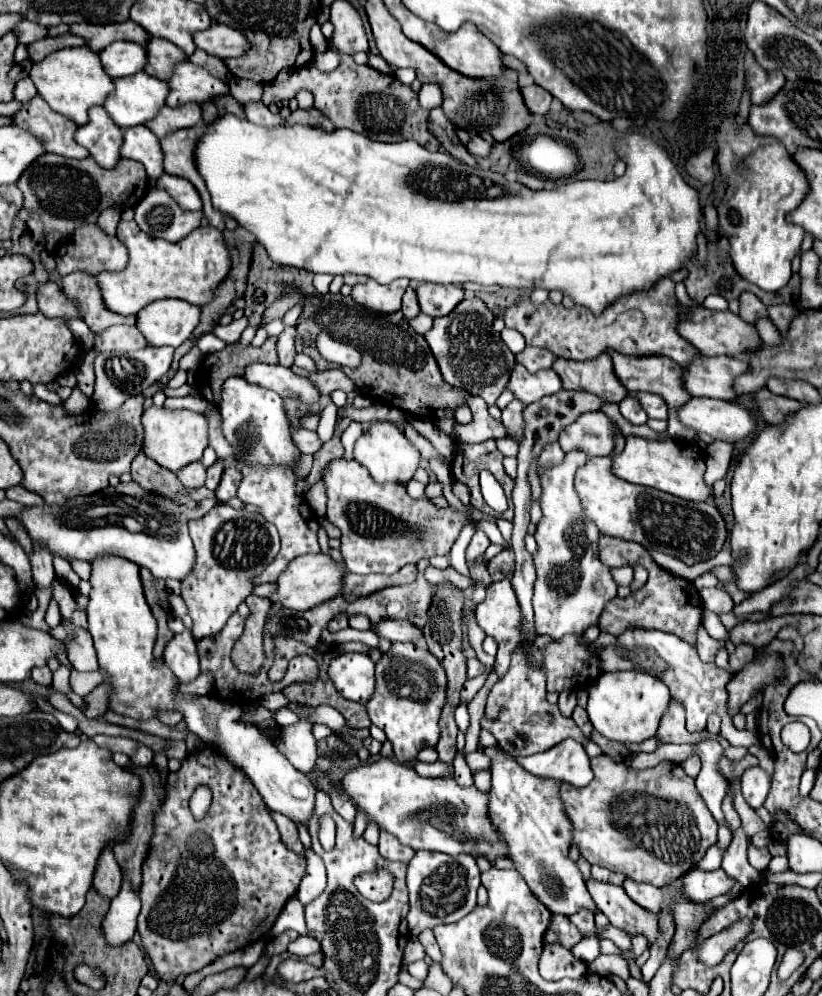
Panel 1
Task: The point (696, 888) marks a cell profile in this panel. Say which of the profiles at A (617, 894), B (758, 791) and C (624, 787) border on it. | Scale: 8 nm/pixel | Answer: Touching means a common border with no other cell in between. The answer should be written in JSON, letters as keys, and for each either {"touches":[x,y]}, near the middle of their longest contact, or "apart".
{"A":"apart","B":"apart","C":{"touches":[685,873]}}

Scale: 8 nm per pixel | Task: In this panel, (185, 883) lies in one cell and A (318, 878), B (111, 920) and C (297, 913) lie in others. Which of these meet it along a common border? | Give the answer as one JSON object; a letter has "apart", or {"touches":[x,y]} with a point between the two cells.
{"A":{"touches":[304,876]},"B":{"touches":[140,909]},"C":{"touches":[276,920]}}

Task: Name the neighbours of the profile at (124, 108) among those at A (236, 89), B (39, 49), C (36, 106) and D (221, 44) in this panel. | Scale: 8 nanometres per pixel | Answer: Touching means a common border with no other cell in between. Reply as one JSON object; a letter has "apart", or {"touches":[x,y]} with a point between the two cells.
{"A":"apart","B":"apart","C":"apart","D":"apart"}

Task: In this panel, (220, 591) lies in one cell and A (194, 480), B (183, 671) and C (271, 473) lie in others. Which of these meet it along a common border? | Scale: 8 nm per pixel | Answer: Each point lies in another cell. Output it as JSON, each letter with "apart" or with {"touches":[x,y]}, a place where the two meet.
{"A":"apart","B":{"touches":[192,635]},"C":{"touches":[279,545]}}

